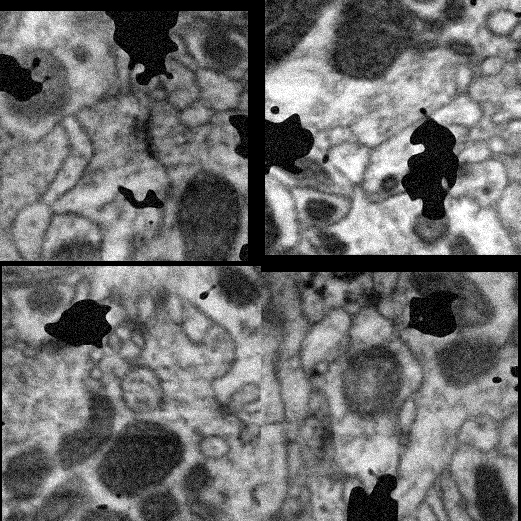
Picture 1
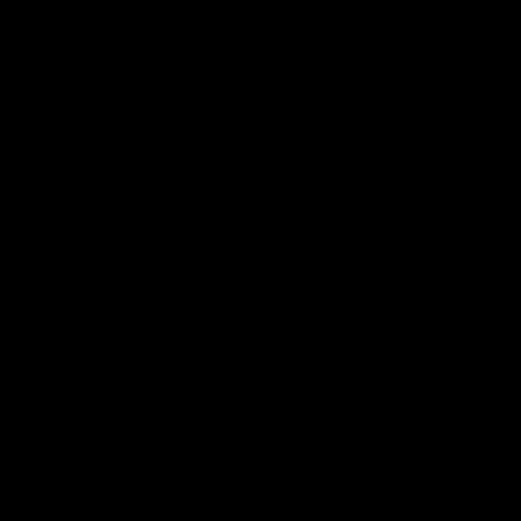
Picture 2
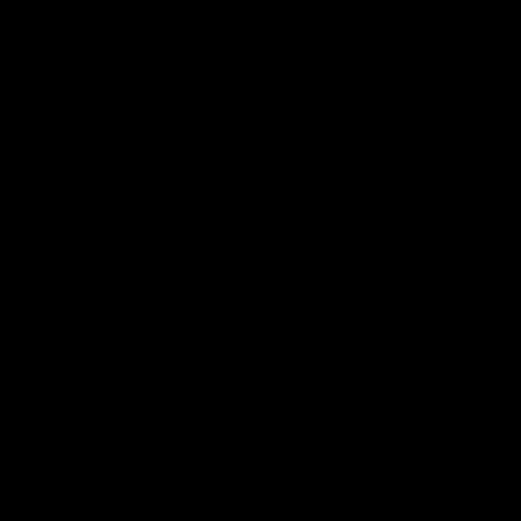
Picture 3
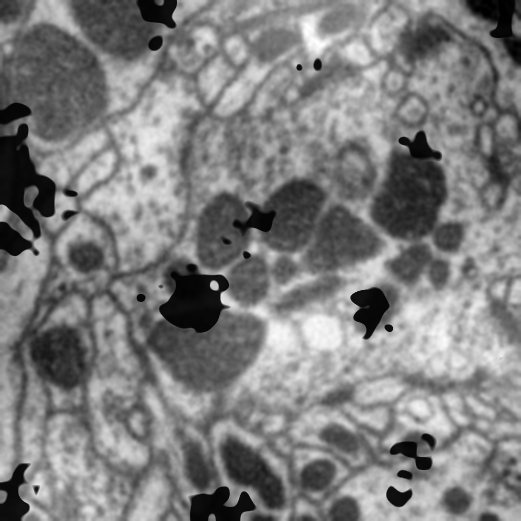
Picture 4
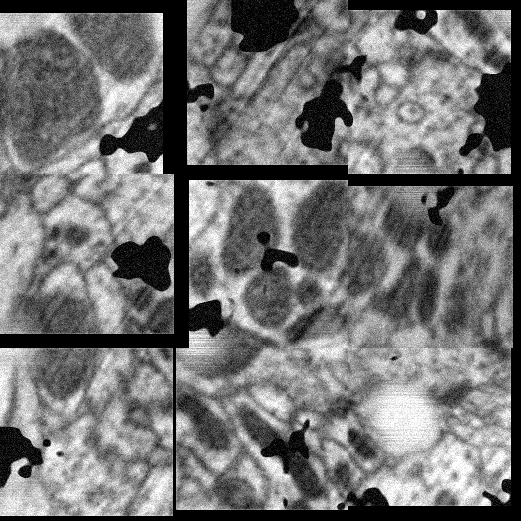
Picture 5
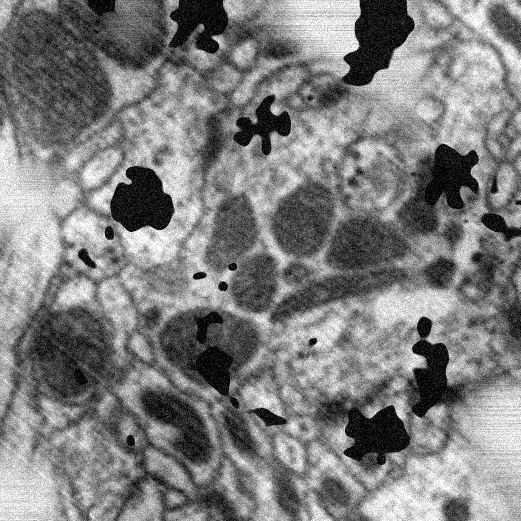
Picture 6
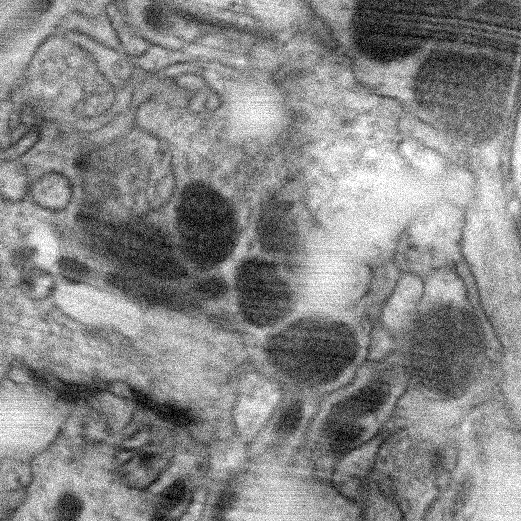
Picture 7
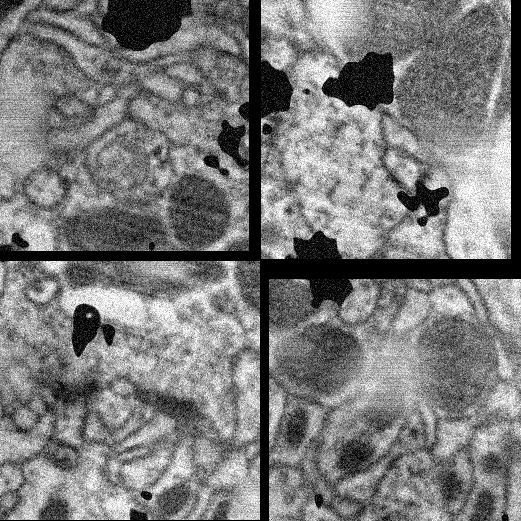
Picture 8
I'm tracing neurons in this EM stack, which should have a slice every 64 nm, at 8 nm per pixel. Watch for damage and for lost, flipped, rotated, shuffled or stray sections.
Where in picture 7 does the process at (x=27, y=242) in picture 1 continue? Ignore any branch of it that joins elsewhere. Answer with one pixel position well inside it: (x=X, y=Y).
(x=458, y=186)

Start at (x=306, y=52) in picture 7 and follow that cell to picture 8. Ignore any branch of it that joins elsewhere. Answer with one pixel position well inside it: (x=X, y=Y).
(x=278, y=54)

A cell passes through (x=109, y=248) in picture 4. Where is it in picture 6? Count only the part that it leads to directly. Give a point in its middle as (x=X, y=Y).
(x=93, y=248)

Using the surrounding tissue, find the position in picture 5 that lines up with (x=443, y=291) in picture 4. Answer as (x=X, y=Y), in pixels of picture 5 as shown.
(x=430, y=325)

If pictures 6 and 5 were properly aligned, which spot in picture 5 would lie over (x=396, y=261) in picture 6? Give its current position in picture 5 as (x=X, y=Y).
(x=386, y=288)

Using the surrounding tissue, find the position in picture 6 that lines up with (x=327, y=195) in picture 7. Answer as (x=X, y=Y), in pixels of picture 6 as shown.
(x=186, y=206)

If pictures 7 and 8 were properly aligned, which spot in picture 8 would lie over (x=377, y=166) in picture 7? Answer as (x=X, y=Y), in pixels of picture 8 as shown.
(x=367, y=175)

